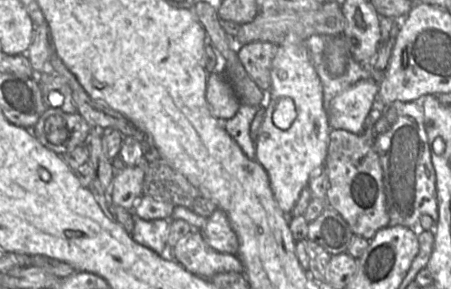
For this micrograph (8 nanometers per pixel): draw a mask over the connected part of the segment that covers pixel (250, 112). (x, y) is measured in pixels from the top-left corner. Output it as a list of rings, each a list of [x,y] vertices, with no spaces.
[[[240,104],[234,117],[222,121],[227,133],[237,142],[250,160],[255,160],[256,153],[256,144],[250,137],[250,125],[259,109],[260,106]]]

